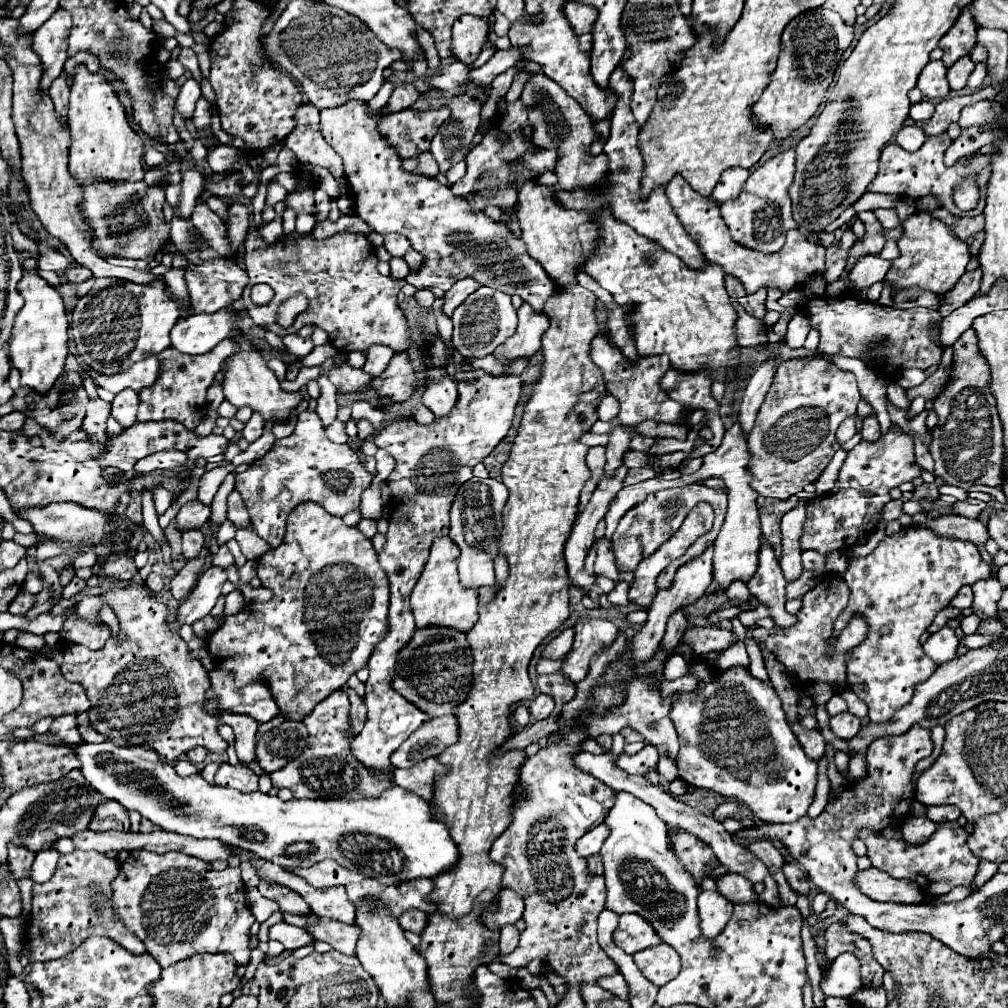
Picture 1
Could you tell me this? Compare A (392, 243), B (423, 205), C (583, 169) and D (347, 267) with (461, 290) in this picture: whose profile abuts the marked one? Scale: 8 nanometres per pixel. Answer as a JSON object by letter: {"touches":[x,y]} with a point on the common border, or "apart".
{"A":"apart","B":{"touches":[463,277]},"C":"apart","D":"apart"}

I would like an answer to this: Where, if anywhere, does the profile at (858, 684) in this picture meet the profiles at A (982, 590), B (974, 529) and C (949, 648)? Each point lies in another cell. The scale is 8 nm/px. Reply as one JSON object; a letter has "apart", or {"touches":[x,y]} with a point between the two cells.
{"A":{"touches":[981,579]},"B":{"touches":[946,535]},"C":{"touches":[928,656]}}

